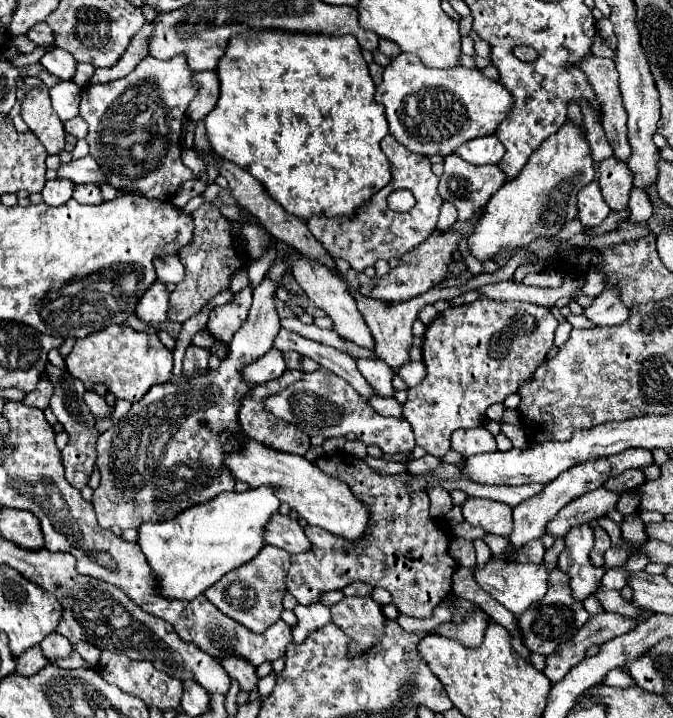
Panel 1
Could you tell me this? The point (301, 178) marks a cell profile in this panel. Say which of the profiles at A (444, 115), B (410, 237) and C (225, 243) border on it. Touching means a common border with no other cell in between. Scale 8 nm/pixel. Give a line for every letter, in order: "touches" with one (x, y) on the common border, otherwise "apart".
A: touches (383, 108)
B: touches (372, 194)
C: apart

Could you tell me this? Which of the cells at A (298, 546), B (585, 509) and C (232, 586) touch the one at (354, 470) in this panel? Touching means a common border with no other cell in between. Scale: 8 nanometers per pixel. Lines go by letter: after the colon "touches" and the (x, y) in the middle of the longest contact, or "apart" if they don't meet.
A: touches (307, 540)
B: apart
C: touches (286, 575)

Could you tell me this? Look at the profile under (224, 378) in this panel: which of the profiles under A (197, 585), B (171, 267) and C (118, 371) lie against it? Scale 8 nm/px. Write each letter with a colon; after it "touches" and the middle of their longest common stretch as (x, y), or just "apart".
A: touches (186, 508)
B: apart
C: touches (148, 390)

